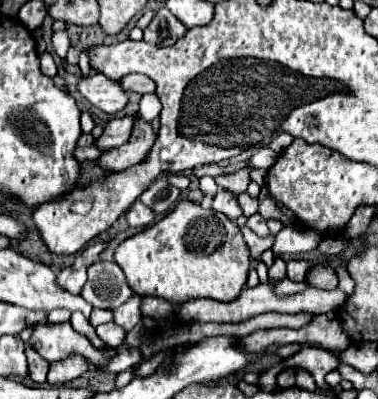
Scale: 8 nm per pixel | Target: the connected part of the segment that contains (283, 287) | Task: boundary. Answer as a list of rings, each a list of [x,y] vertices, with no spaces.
[[[285,278],[283,282],[275,284],[273,288],[275,288],[275,292],[277,292],[277,294],[295,294],[295,292],[305,290],[305,288],[307,288],[307,284],[305,284],[305,282],[297,284],[297,282],[291,282],[291,280],[287,280],[287,278]]]

